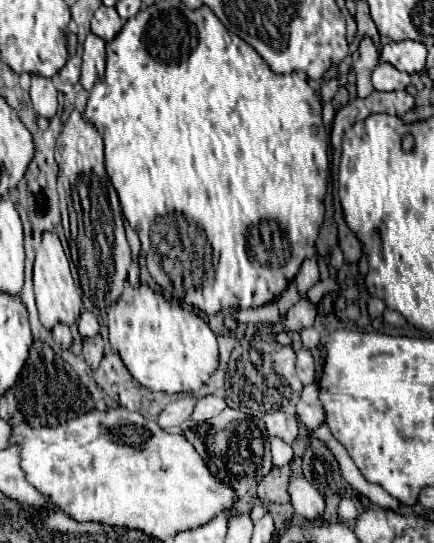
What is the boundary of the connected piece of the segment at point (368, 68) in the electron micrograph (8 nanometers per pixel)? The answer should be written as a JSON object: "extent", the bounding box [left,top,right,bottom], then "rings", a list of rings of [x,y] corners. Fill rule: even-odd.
{"extent":[352,38,378,98],"rings":[[[362,38],[358,50],[352,54],[352,68],[358,78],[358,98],[366,98],[374,92],[374,86],[370,82],[370,76],[378,62],[378,48],[372,44],[370,38]]]}

